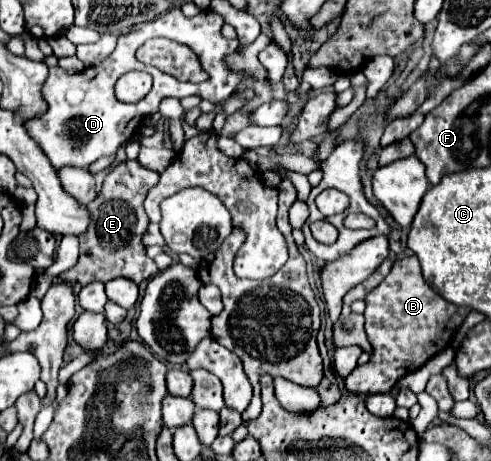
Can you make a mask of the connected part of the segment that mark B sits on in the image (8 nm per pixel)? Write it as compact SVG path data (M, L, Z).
M416 256L396 260L390 274L366 296L366 302L364 328L372 346L372 356L366 364L356 366L344 380L346 390L358 396L390 392L402 376L418 370L434 354L448 348L470 312L462 310L462 306L446 302L428 286L422 278L422 268Z

